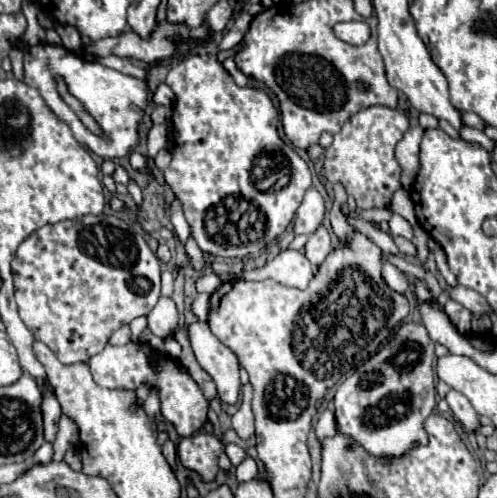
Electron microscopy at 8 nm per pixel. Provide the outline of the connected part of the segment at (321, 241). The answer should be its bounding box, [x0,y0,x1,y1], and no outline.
[304,226,332,266]

